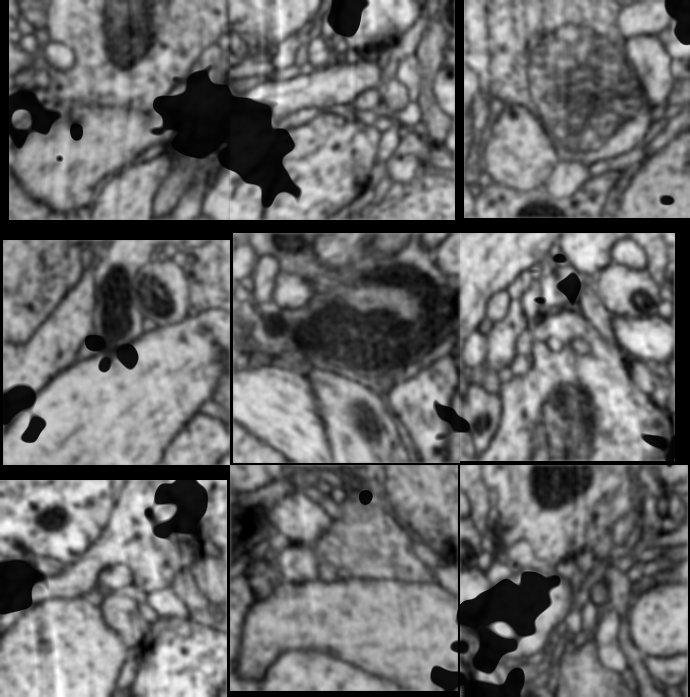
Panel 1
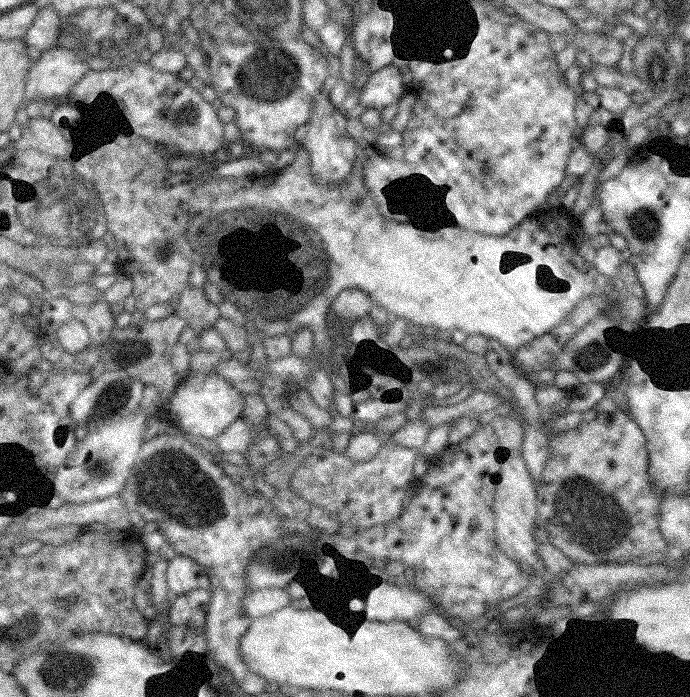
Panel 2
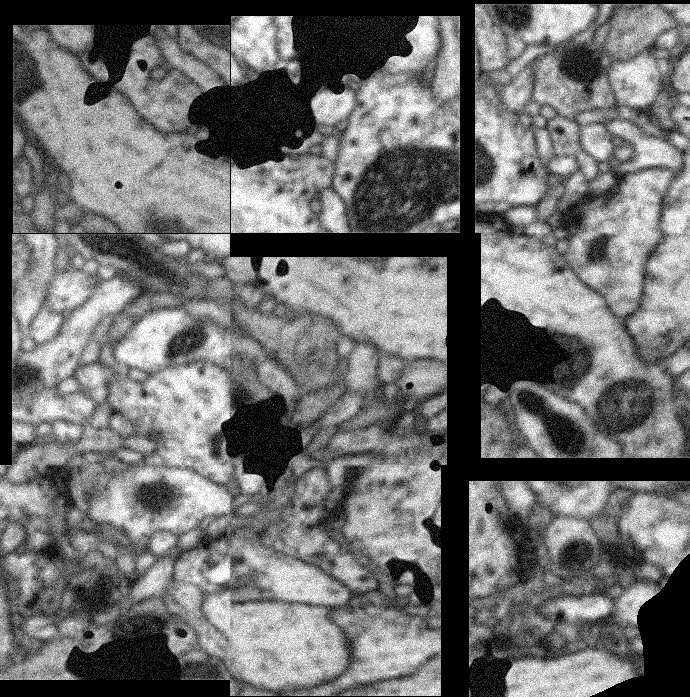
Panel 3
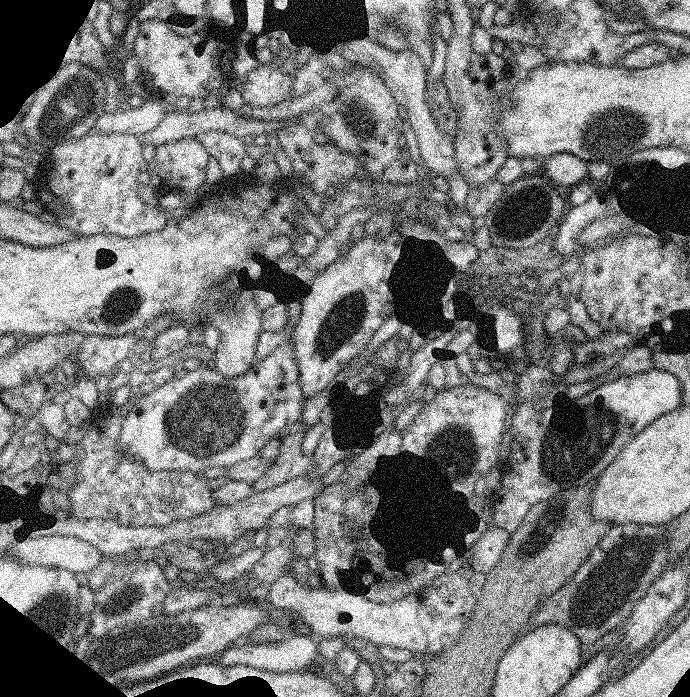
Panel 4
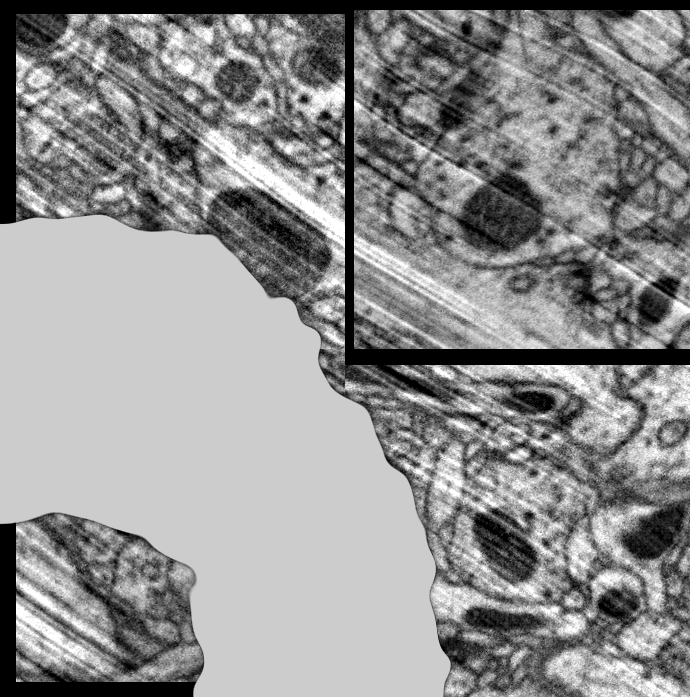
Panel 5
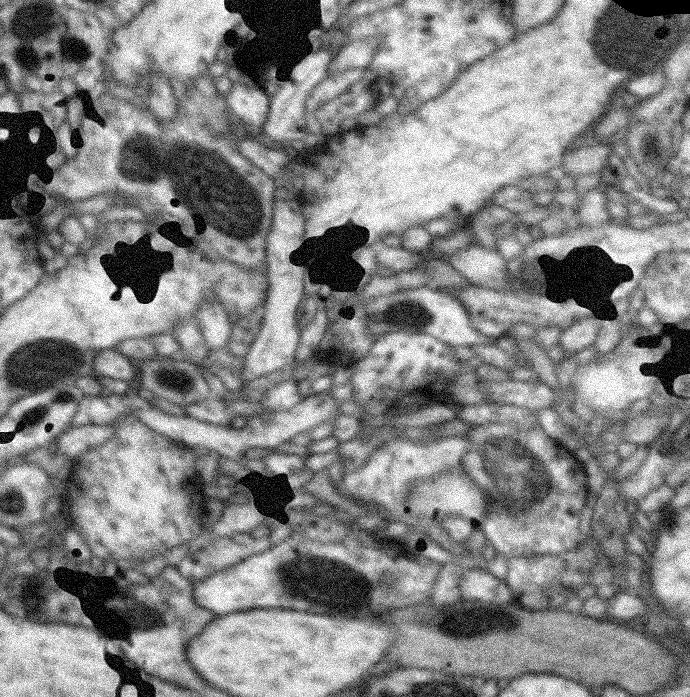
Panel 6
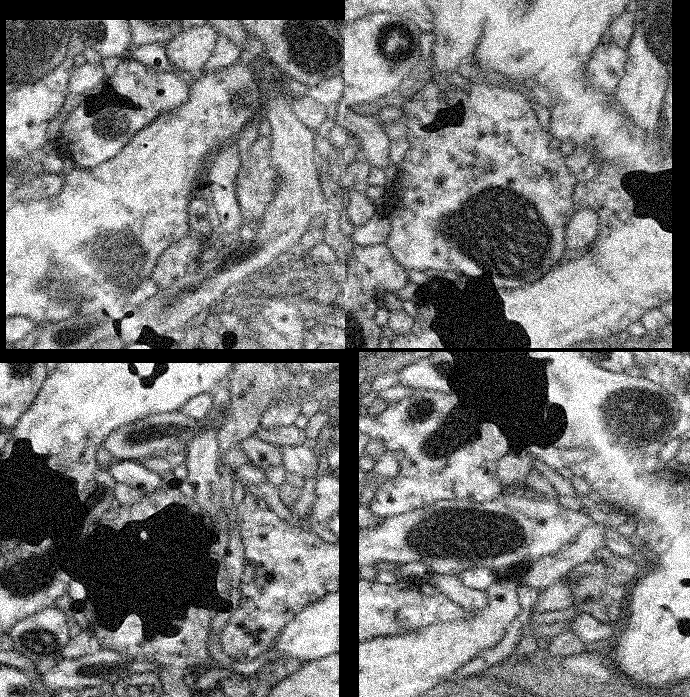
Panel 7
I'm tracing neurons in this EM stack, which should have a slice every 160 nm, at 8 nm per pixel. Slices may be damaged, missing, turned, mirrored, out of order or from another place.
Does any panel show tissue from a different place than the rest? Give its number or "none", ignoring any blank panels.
1

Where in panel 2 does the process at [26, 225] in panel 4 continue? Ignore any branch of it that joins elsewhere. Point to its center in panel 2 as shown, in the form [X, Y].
[54, 75]

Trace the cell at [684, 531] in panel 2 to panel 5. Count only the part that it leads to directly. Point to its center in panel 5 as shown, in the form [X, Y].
[580, 553]

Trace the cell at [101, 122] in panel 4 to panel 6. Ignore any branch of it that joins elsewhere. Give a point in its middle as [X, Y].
[286, 122]

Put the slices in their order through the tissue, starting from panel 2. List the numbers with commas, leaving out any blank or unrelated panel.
2, 5, 7, 3, 6, 4

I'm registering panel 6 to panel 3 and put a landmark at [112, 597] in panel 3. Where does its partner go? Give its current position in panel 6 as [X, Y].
[524, 593]

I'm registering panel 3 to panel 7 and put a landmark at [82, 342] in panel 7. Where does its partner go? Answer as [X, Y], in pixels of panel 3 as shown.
[188, 296]

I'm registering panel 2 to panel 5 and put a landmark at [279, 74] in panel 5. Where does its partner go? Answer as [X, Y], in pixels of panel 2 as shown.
[233, 97]

